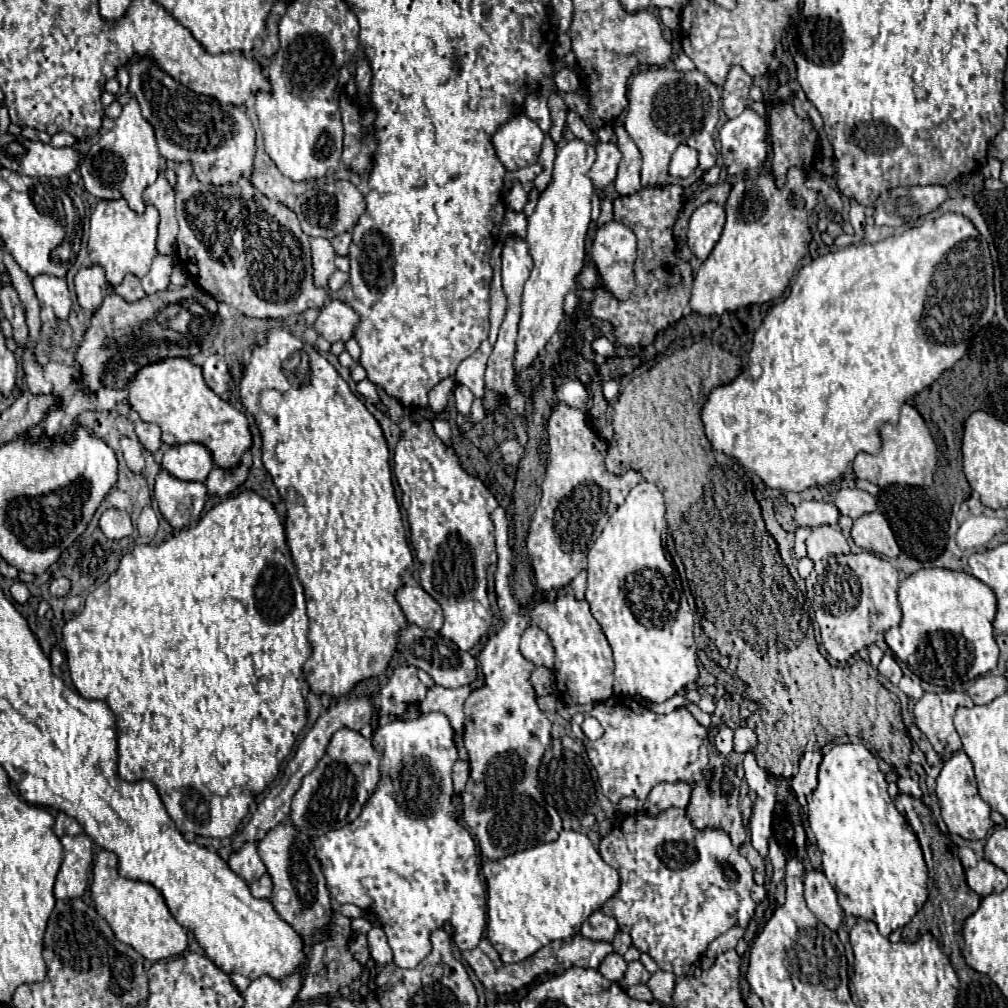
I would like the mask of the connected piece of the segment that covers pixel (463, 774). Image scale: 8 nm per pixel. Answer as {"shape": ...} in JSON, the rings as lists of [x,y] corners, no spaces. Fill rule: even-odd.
{"shape":[[[457,760],[453,766],[453,784],[455,784],[455,792],[463,792],[465,790],[465,782],[469,778],[469,764],[465,760]]]}

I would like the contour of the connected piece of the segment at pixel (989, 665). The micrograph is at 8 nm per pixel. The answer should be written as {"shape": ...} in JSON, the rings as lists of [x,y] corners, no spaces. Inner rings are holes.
{"shape":[[[921,568],[909,574],[905,580],[901,580],[899,606],[903,610],[903,620],[897,628],[885,632],[885,642],[893,650],[897,660],[905,662],[911,668],[911,672],[921,680],[945,686],[945,678],[957,674],[963,682],[969,682],[981,674],[987,674],[997,666],[999,648],[993,636],[993,618],[997,612],[997,600],[993,590],[975,576],[947,568]]]}

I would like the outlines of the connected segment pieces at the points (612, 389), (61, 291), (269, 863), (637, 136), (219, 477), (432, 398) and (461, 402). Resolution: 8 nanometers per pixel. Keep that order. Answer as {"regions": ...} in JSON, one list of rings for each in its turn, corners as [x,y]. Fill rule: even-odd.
{"regions":[[[[610,379],[604,382],[602,391],[605,399],[610,402],[619,395],[620,382],[616,381],[616,379]]],[[[33,276],[31,284],[39,298],[41,308],[51,308],[57,318],[65,320],[71,312],[71,294],[65,278],[57,276]]],[[[285,820],[271,828],[265,838],[257,842],[257,850],[269,876],[273,878],[273,894],[269,900],[279,916],[289,922],[303,938],[309,938],[309,942],[323,940],[319,928],[331,920],[331,898],[311,838]]],[[[655,68],[637,72],[629,86],[629,108],[625,114],[625,130],[637,144],[643,156],[641,184],[679,184],[683,188],[695,184],[707,168],[717,160],[717,148],[713,140],[715,126],[719,122],[721,96],[713,82],[709,82],[699,70],[679,72],[671,68]],[[679,144],[689,144],[699,152],[699,166],[689,178],[675,178],[667,172],[671,154]]],[[[241,462],[237,466],[233,466],[231,470],[223,470],[223,468],[215,466],[213,472],[209,474],[207,482],[205,482],[207,490],[211,494],[217,494],[217,496],[225,498],[225,496],[229,496],[233,490],[237,490],[245,482],[247,472],[249,472],[247,466],[241,464]]],[[[449,378],[449,380],[441,380],[437,388],[429,390],[429,408],[433,412],[441,412],[447,406],[447,394],[453,390],[453,386],[455,386],[455,380]]],[[[457,384],[455,386],[455,406],[459,412],[463,414],[469,414],[471,412],[471,402],[473,402],[473,394],[469,388],[465,388],[463,384]]]]}

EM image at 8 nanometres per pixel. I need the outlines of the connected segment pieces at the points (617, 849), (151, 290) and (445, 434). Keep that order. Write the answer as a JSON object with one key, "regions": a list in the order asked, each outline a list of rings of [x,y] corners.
{"regions":[[[[669,808],[659,816],[629,814],[601,840],[601,858],[619,872],[621,888],[603,904],[603,912],[613,916],[621,932],[627,932],[639,952],[649,952],[661,970],[683,976],[705,954],[707,946],[733,926],[747,928],[755,902],[749,896],[753,886],[753,868],[745,856],[731,844],[723,830],[697,830],[691,826],[685,810]]],[[[155,256],[151,270],[141,278],[141,286],[147,294],[155,294],[169,288],[169,276],[173,270],[173,256]]],[[[433,420],[433,428],[435,428],[435,434],[445,444],[451,444],[451,430],[449,430],[449,422],[447,420]]]]}

